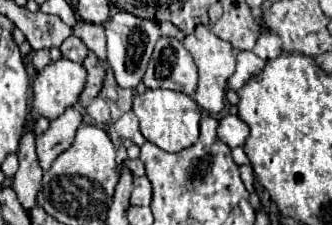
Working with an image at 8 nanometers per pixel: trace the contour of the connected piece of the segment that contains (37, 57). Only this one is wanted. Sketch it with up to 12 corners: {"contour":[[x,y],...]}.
{"contour":[[57,48],[31,52],[31,64],[35,70],[59,60]]}

